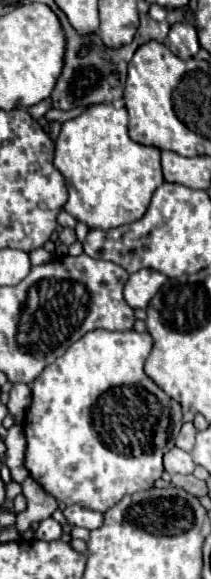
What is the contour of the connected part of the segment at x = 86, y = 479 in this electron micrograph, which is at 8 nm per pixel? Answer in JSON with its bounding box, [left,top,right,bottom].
[24,330,172,512]

